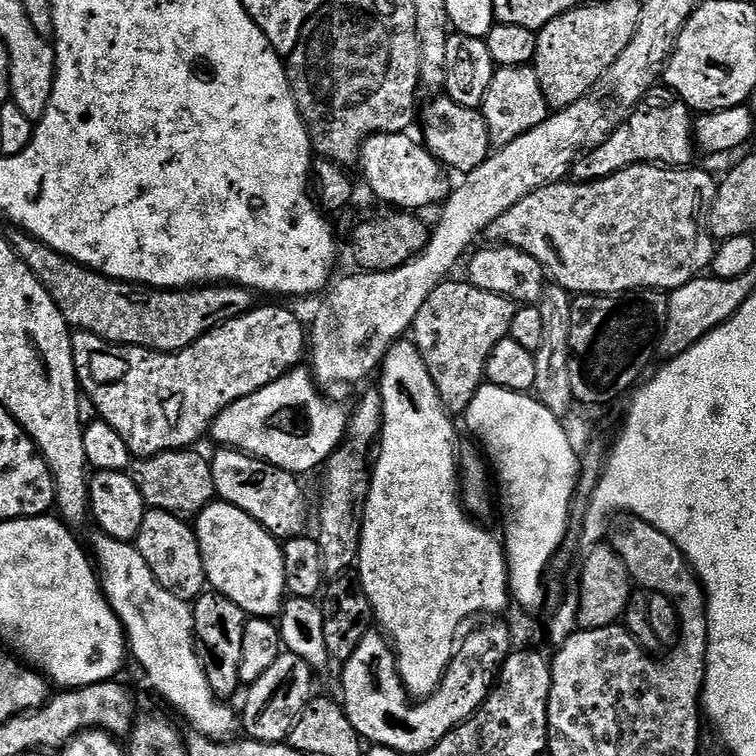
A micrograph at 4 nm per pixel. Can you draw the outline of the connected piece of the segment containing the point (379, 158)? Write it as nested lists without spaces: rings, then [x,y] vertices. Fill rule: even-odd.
[[[379,132],[377,136],[369,136],[360,148],[358,168],[364,171],[364,180],[368,188],[384,204],[392,204],[396,210],[420,210],[416,208],[428,208],[431,204],[439,205],[447,200],[450,193],[450,184],[445,169],[439,160],[424,147],[419,139],[411,140],[411,135],[402,132]]]

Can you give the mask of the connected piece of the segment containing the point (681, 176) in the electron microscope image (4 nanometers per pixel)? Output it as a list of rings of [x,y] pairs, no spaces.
[[[631,164],[620,172],[610,174],[601,180],[587,182],[555,182],[527,194],[520,202],[506,210],[501,217],[489,225],[486,231],[487,238],[506,248],[517,248],[536,259],[545,273],[558,287],[562,287],[569,294],[591,294],[594,296],[615,296],[641,290],[673,290],[691,282],[698,274],[711,267],[715,252],[715,241],[708,230],[708,214],[712,209],[718,182],[716,178],[697,166],[661,166],[658,164]]]

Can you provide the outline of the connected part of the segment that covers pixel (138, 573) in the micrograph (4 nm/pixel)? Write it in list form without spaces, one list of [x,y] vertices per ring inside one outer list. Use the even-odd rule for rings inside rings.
[[[96,534],[90,544],[90,552],[94,557],[94,567],[98,573],[100,589],[103,590],[108,605],[114,610],[114,614],[120,620],[124,628],[127,647],[130,649],[130,656],[140,663],[142,671],[148,675],[152,688],[172,708],[177,708],[190,723],[195,731],[209,740],[227,741],[238,732],[238,712],[231,708],[231,703],[225,702],[210,686],[210,682],[204,673],[202,662],[196,653],[196,637],[192,635],[192,608],[189,601],[178,598],[166,590],[154,578],[150,566],[146,566],[146,558],[138,554],[135,543],[119,540],[103,534]]]

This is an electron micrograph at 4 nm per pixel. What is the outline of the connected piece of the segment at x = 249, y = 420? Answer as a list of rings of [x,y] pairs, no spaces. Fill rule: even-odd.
[[[297,366],[262,390],[226,406],[210,429],[217,445],[239,448],[293,474],[321,467],[348,430],[349,409],[327,400],[307,367]]]

